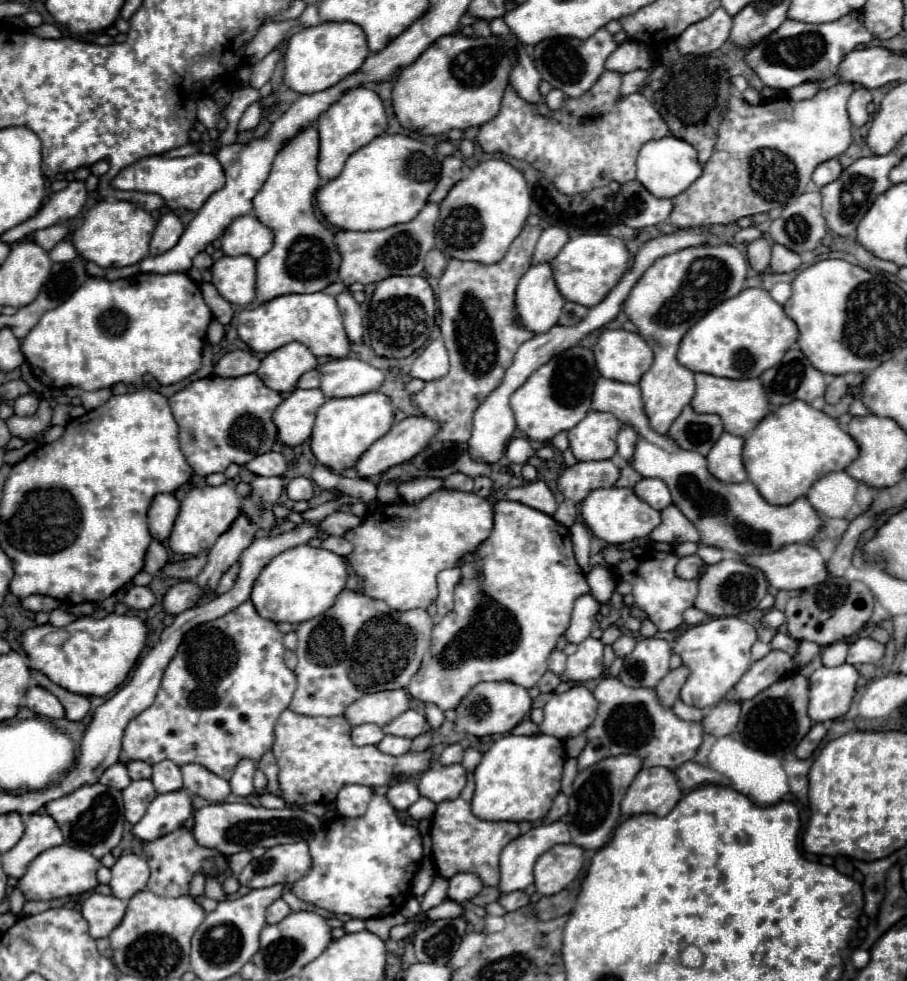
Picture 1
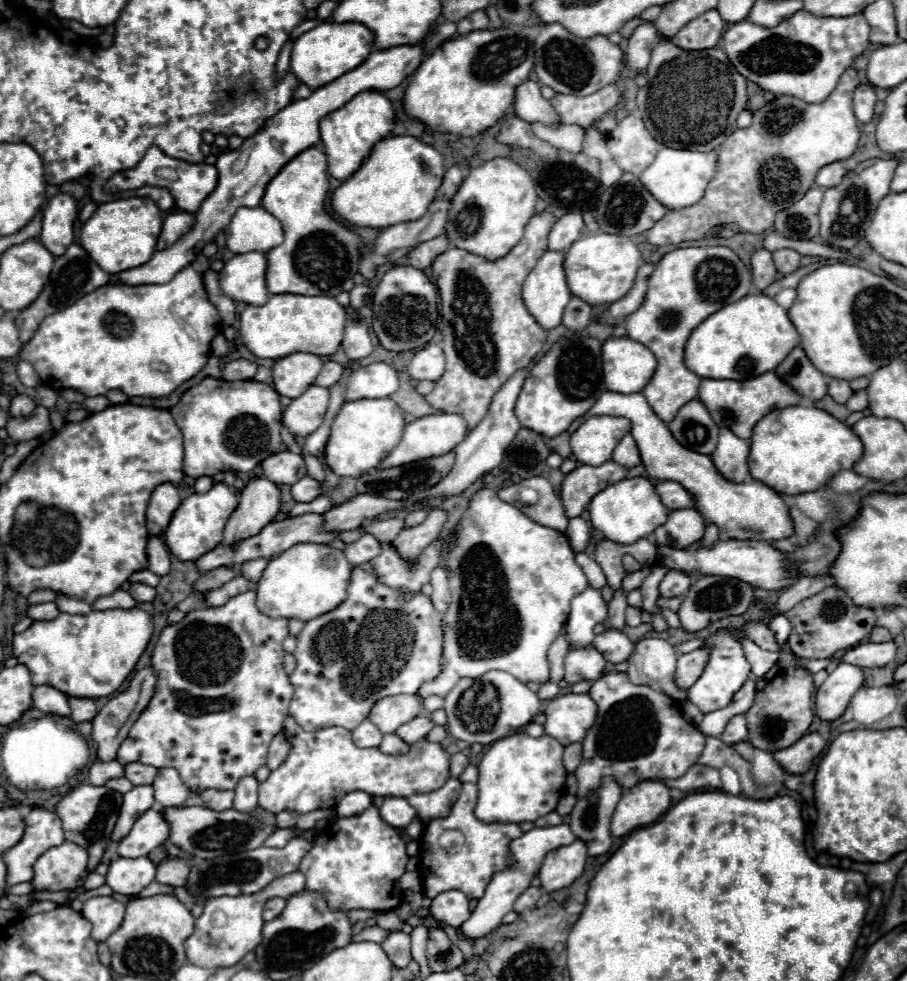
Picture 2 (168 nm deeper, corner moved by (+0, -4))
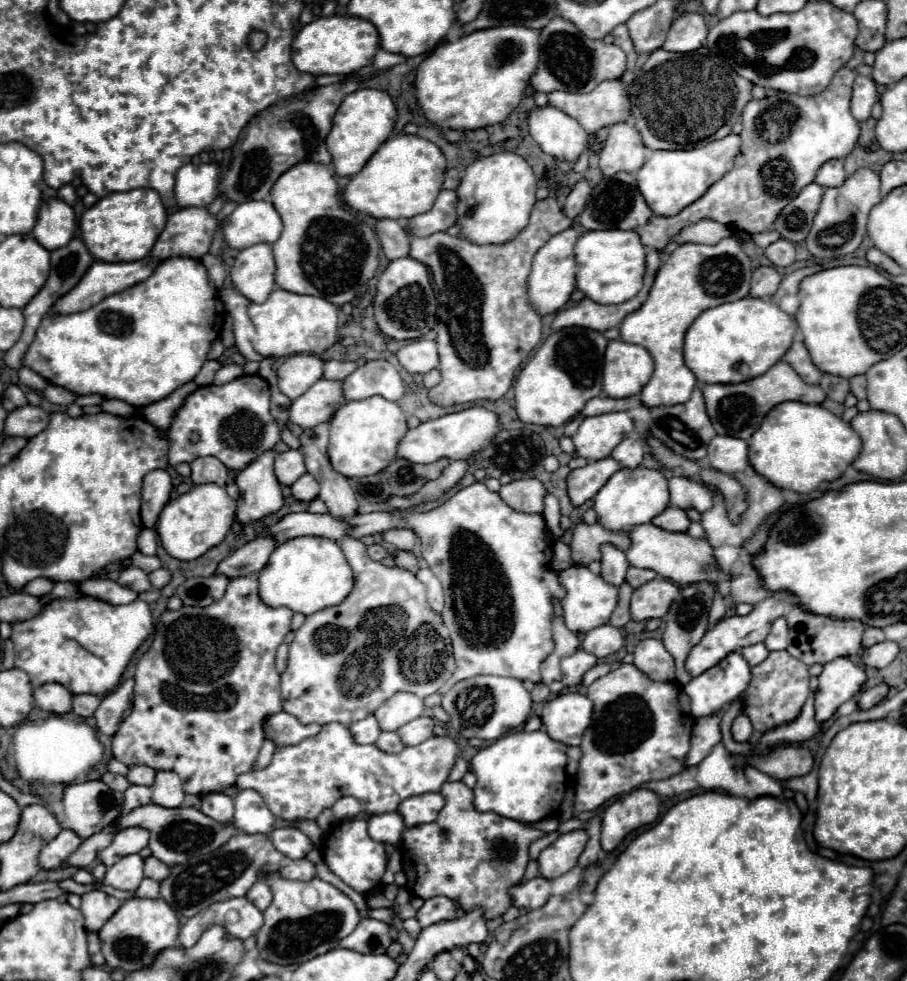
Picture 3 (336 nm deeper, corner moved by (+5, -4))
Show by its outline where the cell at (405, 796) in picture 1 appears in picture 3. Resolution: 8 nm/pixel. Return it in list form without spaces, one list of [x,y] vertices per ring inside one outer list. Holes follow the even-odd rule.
[[[397,810],[373,814],[369,818],[369,836],[373,836],[373,840],[381,840],[383,844],[397,844],[401,840],[403,830],[403,816]]]

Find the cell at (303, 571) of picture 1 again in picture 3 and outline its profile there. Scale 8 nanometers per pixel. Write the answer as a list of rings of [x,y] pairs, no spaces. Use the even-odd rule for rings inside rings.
[[[301,536],[297,540],[289,540],[277,546],[267,566],[259,572],[257,580],[259,580],[259,598],[267,606],[271,608],[285,606],[305,616],[341,604],[341,600],[345,600],[345,596],[353,588],[353,572],[339,544],[333,540],[313,536]]]

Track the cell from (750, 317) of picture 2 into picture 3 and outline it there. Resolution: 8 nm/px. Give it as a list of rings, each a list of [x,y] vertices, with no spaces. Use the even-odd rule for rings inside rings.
[[[741,298],[705,310],[685,334],[685,364],[701,384],[737,384],[761,376],[793,344],[797,324],[777,304],[763,298]]]

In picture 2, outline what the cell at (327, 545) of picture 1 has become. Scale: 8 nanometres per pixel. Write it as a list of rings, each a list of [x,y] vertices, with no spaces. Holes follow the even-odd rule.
[[[364,534],[358,542],[350,544],[344,550],[344,554],[352,566],[358,566],[358,564],[370,562],[372,558],[376,558],[380,554],[380,542],[372,534]]]

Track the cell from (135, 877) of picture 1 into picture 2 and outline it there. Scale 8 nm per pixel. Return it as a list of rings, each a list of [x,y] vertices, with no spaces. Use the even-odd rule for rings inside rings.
[[[148,856],[142,858],[118,858],[110,864],[106,874],[106,884],[126,896],[136,896],[142,888],[146,888],[156,874],[156,866]]]

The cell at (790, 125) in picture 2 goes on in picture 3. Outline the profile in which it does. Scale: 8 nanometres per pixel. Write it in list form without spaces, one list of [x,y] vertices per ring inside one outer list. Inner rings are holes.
[[[843,66],[833,76],[829,88],[825,88],[825,92],[821,92],[817,96],[805,98],[805,96],[793,96],[793,94],[785,94],[785,92],[775,92],[769,98],[751,100],[743,110],[743,144],[735,158],[733,168],[723,178],[719,178],[699,200],[689,204],[679,214],[651,216],[651,220],[637,230],[641,242],[647,248],[663,250],[683,228],[687,228],[699,220],[705,220],[705,218],[727,224],[729,228],[735,228],[735,230],[745,230],[749,234],[771,230],[771,224],[777,218],[777,214],[791,200],[797,198],[801,188],[805,188],[807,184],[811,184],[815,180],[815,174],[821,168],[821,164],[825,164],[827,160],[833,160],[833,158],[847,158],[849,152],[853,150],[853,146],[857,144],[859,122],[851,116],[851,110],[849,110],[851,86],[853,86],[855,78],[857,78],[855,70]]]

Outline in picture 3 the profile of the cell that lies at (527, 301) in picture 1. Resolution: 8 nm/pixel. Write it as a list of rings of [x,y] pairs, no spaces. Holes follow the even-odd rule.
[[[567,228],[567,230],[559,232],[557,236],[553,236],[533,258],[533,270],[531,270],[529,282],[527,282],[527,296],[529,296],[529,304],[533,306],[533,310],[539,316],[559,312],[567,304],[567,300],[575,288],[573,244],[577,238],[579,238],[579,232],[573,228]]]

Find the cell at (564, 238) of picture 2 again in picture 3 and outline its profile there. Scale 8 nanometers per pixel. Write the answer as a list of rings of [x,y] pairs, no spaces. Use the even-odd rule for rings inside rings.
[[[581,180],[581,182],[573,188],[573,192],[567,196],[565,206],[563,206],[563,214],[565,214],[569,220],[575,220],[575,218],[583,212],[585,204],[587,204],[587,198],[589,198],[589,192],[591,192],[589,182]]]

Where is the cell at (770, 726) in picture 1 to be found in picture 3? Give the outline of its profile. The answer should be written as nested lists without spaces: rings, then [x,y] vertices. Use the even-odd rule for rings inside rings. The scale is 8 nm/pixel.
[[[787,650],[771,652],[767,656],[767,660],[763,660],[761,664],[751,668],[751,682],[741,696],[743,712],[749,716],[753,730],[759,734],[765,734],[767,730],[793,722],[801,714],[807,694],[809,694],[807,666],[801,664],[801,660],[789,656]]]

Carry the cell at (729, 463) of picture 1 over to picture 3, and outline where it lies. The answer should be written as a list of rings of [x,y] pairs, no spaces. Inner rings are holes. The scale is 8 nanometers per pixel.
[[[715,436],[709,442],[707,462],[725,474],[743,472],[749,464],[747,442],[733,436]]]

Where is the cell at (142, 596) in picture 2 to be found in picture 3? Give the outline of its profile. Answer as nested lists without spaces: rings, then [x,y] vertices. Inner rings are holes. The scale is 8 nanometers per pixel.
[[[133,566],[129,570],[121,570],[121,574],[117,578],[117,584],[125,586],[125,588],[131,588],[137,594],[149,592],[153,588],[151,582],[149,582],[149,578],[147,578],[147,574],[143,570],[139,570],[139,568],[133,568]]]

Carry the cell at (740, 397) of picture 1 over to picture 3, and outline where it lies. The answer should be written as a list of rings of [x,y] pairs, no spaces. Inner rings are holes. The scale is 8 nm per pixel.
[[[785,360],[777,362],[773,368],[769,368],[765,374],[751,378],[747,382],[739,382],[739,384],[703,384],[703,396],[705,396],[705,406],[707,406],[707,414],[713,422],[713,428],[717,430],[717,434],[723,436],[737,436],[747,440],[761,424],[761,420],[765,418],[765,414],[787,400],[797,400],[797,402],[805,402],[805,404],[821,404],[827,396],[825,392],[821,392],[819,386],[809,386],[805,384],[797,372],[793,372],[793,368],[789,368],[789,364],[785,364]]]

